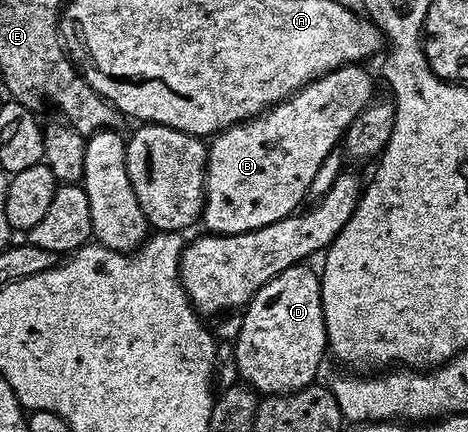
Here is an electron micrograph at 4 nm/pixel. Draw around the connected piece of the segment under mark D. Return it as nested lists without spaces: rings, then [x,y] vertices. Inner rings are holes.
[[[307,263],[291,264],[286,270],[282,270],[282,274],[278,274],[274,278],[270,278],[270,282],[266,282],[266,286],[262,286],[248,301],[243,309],[244,317],[240,320],[240,329],[236,332],[236,368],[240,371],[239,379],[247,384],[250,388],[255,388],[257,393],[267,394],[270,396],[280,396],[283,392],[297,392],[305,388],[307,384],[313,383],[317,379],[316,376],[320,372],[320,363],[324,360],[324,352],[329,351],[328,335],[326,334],[326,322],[322,314],[322,294],[320,293],[320,278],[317,269],[307,268]]]

